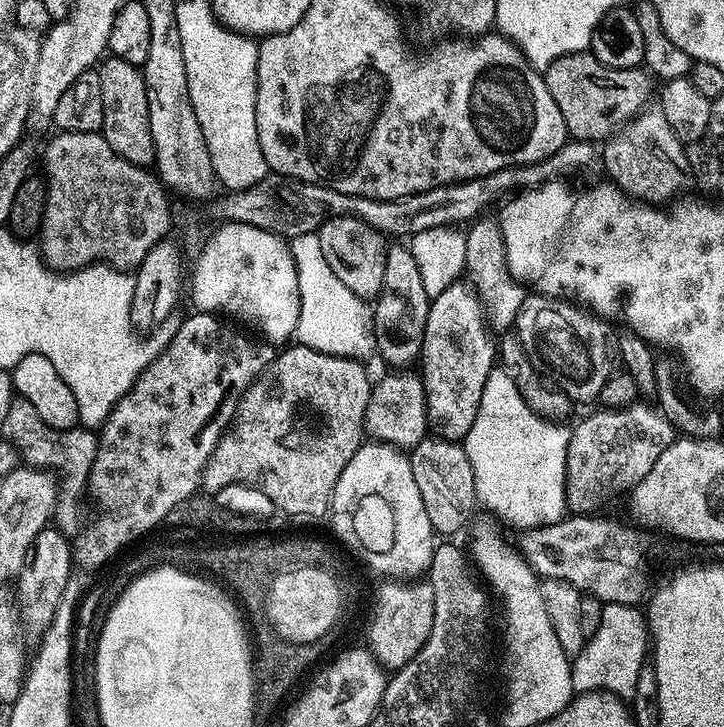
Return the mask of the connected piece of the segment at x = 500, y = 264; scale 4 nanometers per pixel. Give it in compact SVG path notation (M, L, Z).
M488 218L477 219L467 229L464 271L476 297L480 300L481 308L484 309L487 327L493 333L504 334L515 325L516 316L520 313L526 292L522 284L508 272L507 254L504 252L503 235L500 232L499 223L495 219L484 219Z

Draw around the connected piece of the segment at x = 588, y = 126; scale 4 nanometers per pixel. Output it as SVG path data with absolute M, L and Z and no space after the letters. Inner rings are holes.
M591 51L566 54L550 62L542 75L550 90L550 98L554 98L554 102L558 102L558 110L562 110L569 137L589 142L607 141L620 125L631 120L645 107L654 85L653 77L643 67L602 66Z

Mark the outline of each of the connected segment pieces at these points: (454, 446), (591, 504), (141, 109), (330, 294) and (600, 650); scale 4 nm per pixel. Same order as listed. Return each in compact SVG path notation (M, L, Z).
M427 435L410 450L414 482L418 486L418 494L422 494L422 506L426 506L426 518L430 518L433 533L440 538L452 538L455 532L469 527L473 519L472 511L478 508L476 487L474 486L474 470L470 470L470 458L466 454L463 443L455 440L442 440L439 436Z
M637 402L630 407L597 409L571 429L570 442L566 452L566 502L572 514L596 514L613 492L629 491L650 472L663 450L676 439L676 431L663 413L655 407Z
M109 55L101 59L98 65L102 82L102 134L106 142L126 162L136 164L140 168L148 168L156 163L156 147L150 134L150 106L146 102L146 82L143 71L130 62L122 62L122 58Z
M316 232L291 237L290 247L298 270L300 291L300 313L295 339L322 354L341 356L347 360L367 361L367 356L376 352L369 301L354 294L354 290L349 290L338 279L338 274L330 270L326 258L322 258L322 242L318 242Z
M605 604L596 634L588 638L584 648L573 659L571 672L575 693L608 691L623 699L636 693L638 674L645 667L650 646L650 632L645 613L635 605Z

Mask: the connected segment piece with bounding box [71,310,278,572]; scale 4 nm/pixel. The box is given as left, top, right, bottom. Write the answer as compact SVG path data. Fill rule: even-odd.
M199 310L193 313L193 316L181 322L172 340L170 336L163 350L149 362L146 370L142 370L134 386L116 403L114 410L110 410L99 429L96 461L88 475L86 492L90 500L92 496L93 502L100 507L104 518L93 524L85 523L80 529L80 535L71 541L72 562L77 569L85 568L88 572L95 568L103 569L106 558L120 544L156 523L180 497L188 501L190 494L201 487L200 473L214 446L228 431L244 392L278 355L277 349L267 340L233 326L219 315Z

